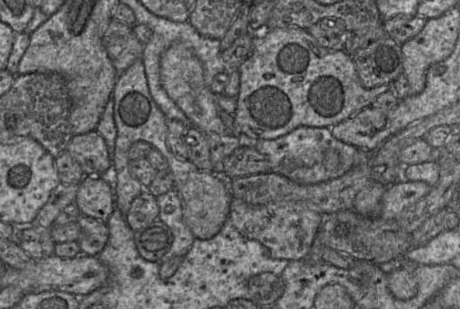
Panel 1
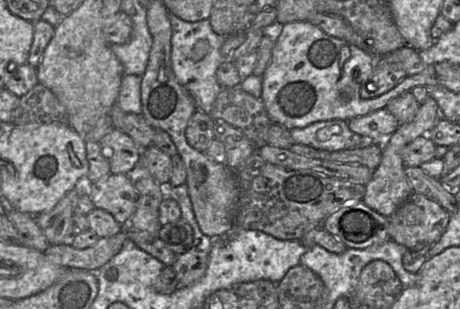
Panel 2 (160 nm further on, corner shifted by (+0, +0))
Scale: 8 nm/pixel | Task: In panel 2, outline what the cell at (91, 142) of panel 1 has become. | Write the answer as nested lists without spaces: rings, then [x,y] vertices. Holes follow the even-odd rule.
[[[112,128],[99,140],[99,144],[111,173],[128,174],[139,162],[141,149],[129,135],[118,129]]]

